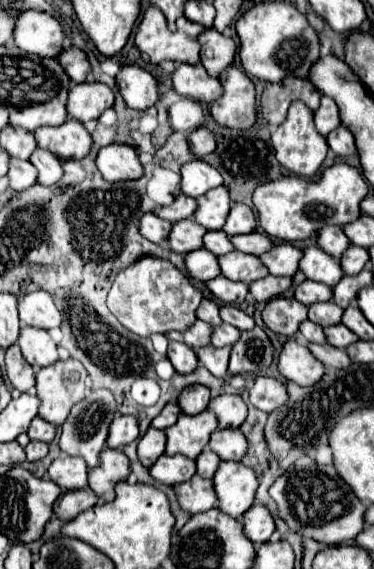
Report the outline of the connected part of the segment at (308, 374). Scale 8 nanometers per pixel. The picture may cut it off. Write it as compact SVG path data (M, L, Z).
M288 339L282 347L280 359L278 359L278 371L288 379L294 381L296 385L314 385L318 379L324 375L324 365L314 359L314 355L298 345L294 339Z

